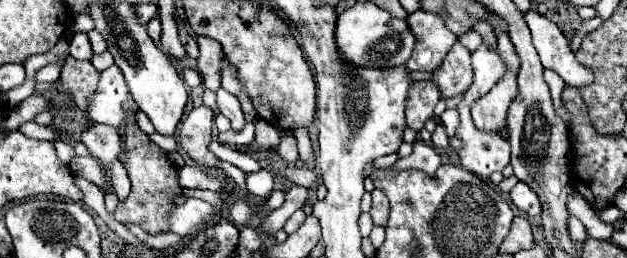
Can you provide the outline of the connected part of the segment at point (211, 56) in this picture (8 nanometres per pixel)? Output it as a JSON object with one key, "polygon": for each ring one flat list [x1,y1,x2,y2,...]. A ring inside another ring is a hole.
{"polygon":[[194,34,198,42,200,56,197,60,198,71,201,74,204,86,216,92,220,88,220,56,222,48,216,40,208,36]]}

